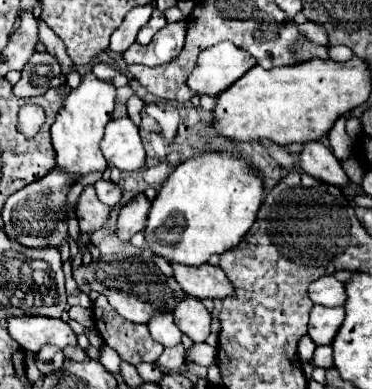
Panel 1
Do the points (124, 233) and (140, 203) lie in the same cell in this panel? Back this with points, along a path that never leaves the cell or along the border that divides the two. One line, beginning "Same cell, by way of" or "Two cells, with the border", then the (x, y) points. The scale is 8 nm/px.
Same cell, by way of (133, 218)

